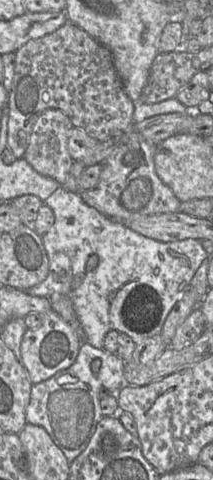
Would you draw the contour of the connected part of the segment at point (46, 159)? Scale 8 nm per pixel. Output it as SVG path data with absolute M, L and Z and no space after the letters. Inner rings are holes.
M47 109L36 120L23 158L43 176L63 185L72 166L68 139L72 122L61 110Z

